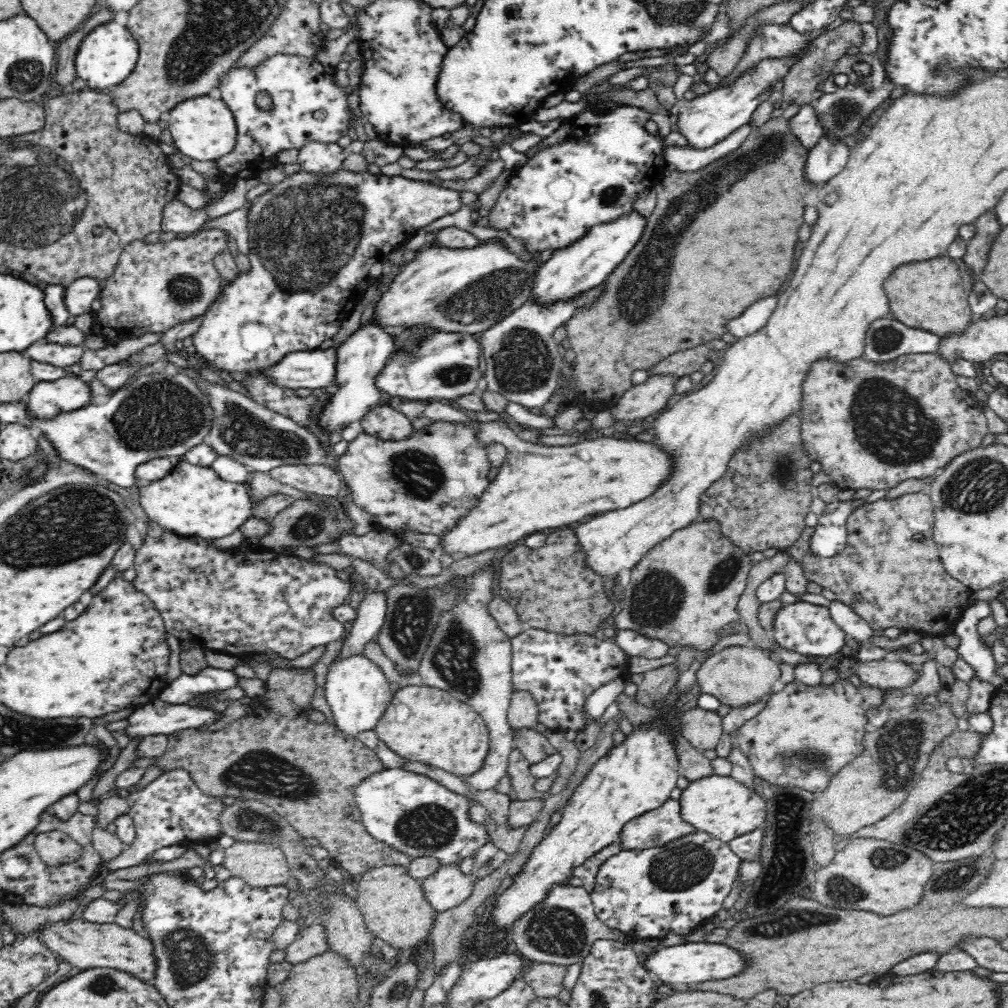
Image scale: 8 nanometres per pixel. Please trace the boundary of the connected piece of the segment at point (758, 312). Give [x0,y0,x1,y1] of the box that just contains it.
[725,296,778,339]

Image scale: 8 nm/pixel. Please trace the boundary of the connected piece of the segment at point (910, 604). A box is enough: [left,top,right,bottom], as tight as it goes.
[802,492,972,637]

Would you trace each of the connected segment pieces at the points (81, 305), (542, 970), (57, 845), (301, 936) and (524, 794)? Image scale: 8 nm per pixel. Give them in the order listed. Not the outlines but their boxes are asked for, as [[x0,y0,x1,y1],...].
[[64,277,100,316],[520,962,566,998],[34,831,84,866],[285,920,329,966],[507,747,547,801]]

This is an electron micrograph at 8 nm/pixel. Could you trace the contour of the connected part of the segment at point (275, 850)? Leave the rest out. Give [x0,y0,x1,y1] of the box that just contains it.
[224,841,290,888]

